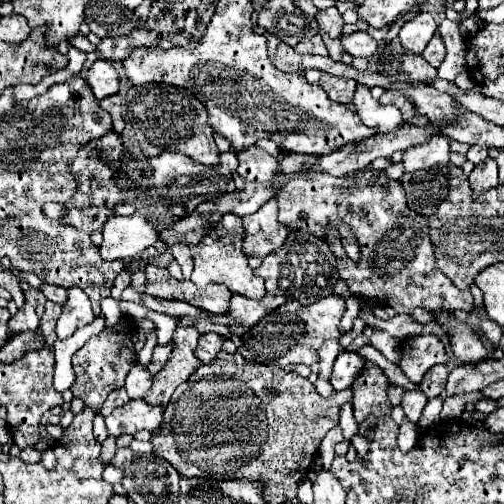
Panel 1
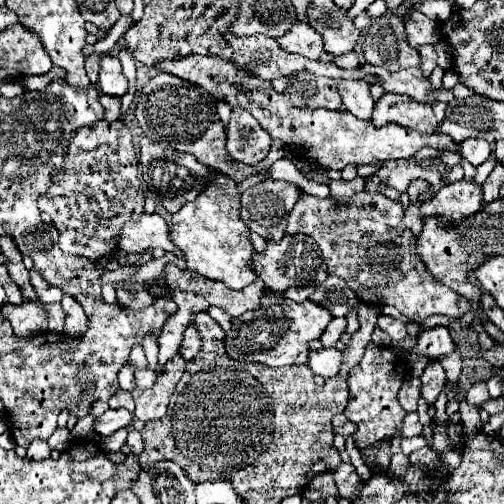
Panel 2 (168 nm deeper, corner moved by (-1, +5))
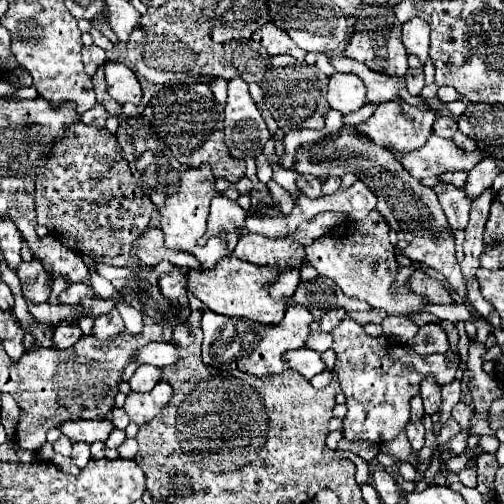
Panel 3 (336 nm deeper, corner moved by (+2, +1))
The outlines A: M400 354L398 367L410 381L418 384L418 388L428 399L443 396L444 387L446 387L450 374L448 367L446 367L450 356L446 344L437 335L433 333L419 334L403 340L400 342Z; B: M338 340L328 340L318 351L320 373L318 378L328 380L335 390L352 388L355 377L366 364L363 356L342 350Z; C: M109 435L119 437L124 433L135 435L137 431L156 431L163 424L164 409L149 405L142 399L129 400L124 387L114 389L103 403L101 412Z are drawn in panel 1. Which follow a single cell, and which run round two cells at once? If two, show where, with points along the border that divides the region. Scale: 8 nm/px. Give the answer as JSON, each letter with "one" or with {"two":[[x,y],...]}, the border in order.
{"A":{"two":[[445,364],[434,364],[417,383]]},"B":{"two":[[341,349],[333,361],[328,379]]},"C":{"two":[[130,400],[125,404],[117,406],[103,417]]}}

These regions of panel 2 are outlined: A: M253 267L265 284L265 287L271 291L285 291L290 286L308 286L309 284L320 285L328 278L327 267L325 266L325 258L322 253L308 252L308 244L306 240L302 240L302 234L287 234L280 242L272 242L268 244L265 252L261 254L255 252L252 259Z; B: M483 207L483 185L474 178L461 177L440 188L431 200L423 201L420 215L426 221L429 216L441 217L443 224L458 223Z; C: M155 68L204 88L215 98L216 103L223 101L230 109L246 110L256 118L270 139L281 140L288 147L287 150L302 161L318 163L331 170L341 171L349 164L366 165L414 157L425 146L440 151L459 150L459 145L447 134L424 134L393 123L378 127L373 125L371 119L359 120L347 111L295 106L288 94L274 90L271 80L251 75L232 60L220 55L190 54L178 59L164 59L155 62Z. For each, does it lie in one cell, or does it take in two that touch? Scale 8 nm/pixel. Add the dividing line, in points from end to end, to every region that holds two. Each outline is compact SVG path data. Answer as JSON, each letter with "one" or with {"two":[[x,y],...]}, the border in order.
{"A":"one","B":"one","C":"one"}

